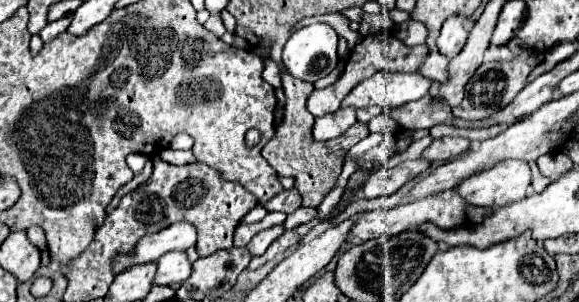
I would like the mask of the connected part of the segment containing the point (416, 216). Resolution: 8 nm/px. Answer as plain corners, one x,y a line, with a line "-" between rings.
447,190
443,194
435,194
435,196
427,196
423,200
415,200
415,202
409,202
409,204
401,204
397,208
391,208
391,210
373,210
373,212
365,212
351,228
349,232
349,238
347,242
353,242
353,244
361,244
365,240
371,240
371,238
377,238
377,236
383,236
383,234
389,234
389,236
395,236
403,230
409,230
409,228
415,228
423,222
433,222
435,226
443,228
443,230
449,230
453,226
459,226
465,222
465,200
459,198
459,194
455,190

